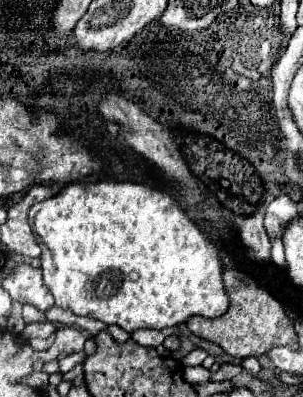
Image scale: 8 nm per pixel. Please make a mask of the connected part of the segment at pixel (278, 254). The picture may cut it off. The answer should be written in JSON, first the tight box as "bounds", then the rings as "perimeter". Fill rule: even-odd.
{"bounds":[272,240,286,270],"perimeter":[[[272,240],[272,260],[274,260],[274,264],[276,264],[280,270],[284,270],[284,268],[286,268],[286,260],[284,260],[284,246],[282,246],[282,242]]]}

